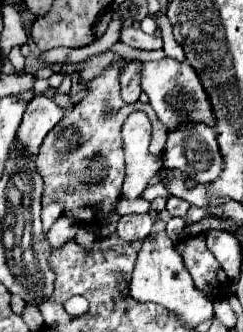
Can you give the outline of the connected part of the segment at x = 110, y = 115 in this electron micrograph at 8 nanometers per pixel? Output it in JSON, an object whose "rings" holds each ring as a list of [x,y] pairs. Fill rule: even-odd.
{"rings":[[[117,56],[109,70],[105,70],[97,80],[93,80],[87,88],[87,96],[75,104],[75,108],[63,118],[71,120],[71,124],[57,124],[41,144],[41,150],[37,154],[37,172],[43,178],[43,204],[55,204],[57,192],[73,190],[75,194],[65,194],[65,198],[75,198],[77,206],[95,206],[97,210],[111,210],[117,204],[117,194],[121,194],[123,176],[125,176],[125,162],[123,162],[123,150],[121,150],[121,126],[123,120],[133,110],[149,110],[149,120],[153,124],[151,146],[161,146],[167,134],[165,128],[161,128],[161,122],[157,114],[153,112],[151,104],[135,102],[125,104],[119,96],[119,78],[117,72],[121,70],[123,58]]]}

